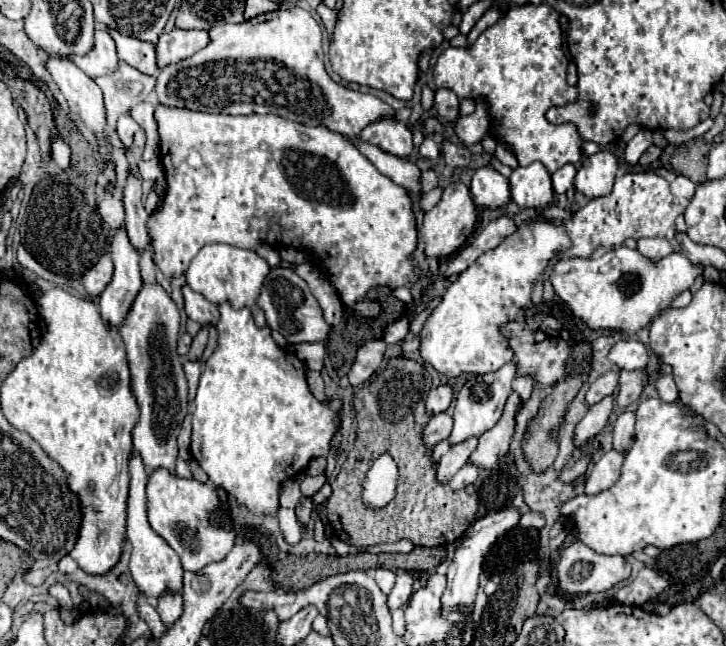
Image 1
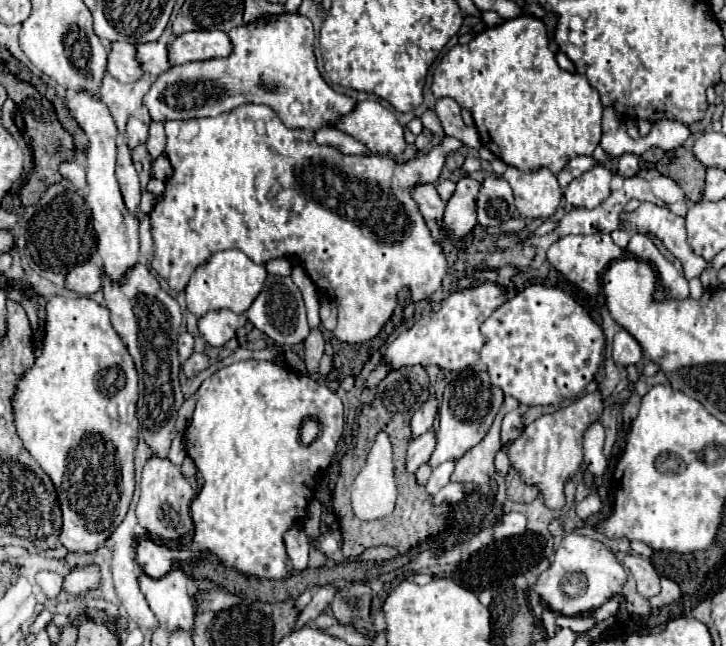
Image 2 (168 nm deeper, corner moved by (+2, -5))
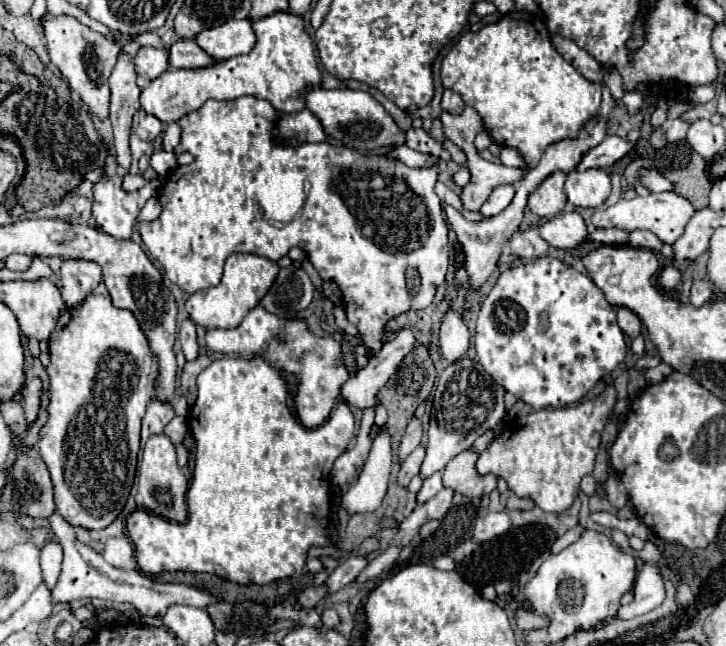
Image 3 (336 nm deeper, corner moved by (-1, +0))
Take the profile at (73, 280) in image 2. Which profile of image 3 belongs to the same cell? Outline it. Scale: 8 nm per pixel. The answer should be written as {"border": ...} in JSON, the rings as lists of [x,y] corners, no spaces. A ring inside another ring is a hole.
{"border":[[[70,259],[62,263],[62,299],[68,307],[76,307],[82,303],[86,295],[90,295],[98,283],[102,281],[102,269],[94,261]]]}

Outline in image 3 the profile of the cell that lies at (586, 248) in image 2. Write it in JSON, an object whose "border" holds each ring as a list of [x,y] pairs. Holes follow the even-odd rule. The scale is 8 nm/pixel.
{"border":[[[568,211],[540,227],[540,235],[556,249],[572,251],[588,241],[588,229],[584,219],[576,211]]]}

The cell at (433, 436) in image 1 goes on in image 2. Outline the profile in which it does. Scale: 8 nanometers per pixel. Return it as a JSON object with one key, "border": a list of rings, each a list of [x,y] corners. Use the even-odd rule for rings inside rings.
{"border":[[[427,432],[411,440],[409,450],[407,450],[407,470],[415,474],[417,468],[429,460],[433,450],[435,450],[435,432]]]}

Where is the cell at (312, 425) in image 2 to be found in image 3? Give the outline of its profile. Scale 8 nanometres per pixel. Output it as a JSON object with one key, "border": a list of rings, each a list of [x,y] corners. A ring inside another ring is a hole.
{"border":[[[260,305],[250,309],[236,329],[208,329],[206,345],[216,353],[236,353],[248,359],[264,357],[274,367],[286,373],[296,373],[300,377],[298,395],[294,397],[296,413],[306,429],[316,429],[328,419],[342,383],[350,377],[346,367],[340,363],[340,343],[334,337],[316,337],[308,333],[304,321],[284,321],[264,311]]]}

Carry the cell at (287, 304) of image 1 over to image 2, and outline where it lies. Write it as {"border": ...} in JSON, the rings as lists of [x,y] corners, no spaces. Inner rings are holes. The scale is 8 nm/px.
{"border":[[[269,276],[261,294],[255,298],[251,308],[247,310],[247,318],[253,322],[255,328],[265,332],[277,344],[299,344],[309,334],[301,290],[293,284],[289,276]]]}

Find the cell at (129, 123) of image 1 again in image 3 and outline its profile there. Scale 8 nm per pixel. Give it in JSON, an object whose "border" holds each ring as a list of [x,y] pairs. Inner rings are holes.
{"border":[[[152,115],[142,117],[142,121],[140,121],[138,129],[136,129],[136,135],[142,141],[150,141],[150,143],[154,143],[160,133],[162,133],[162,123],[156,117],[152,117]]]}

